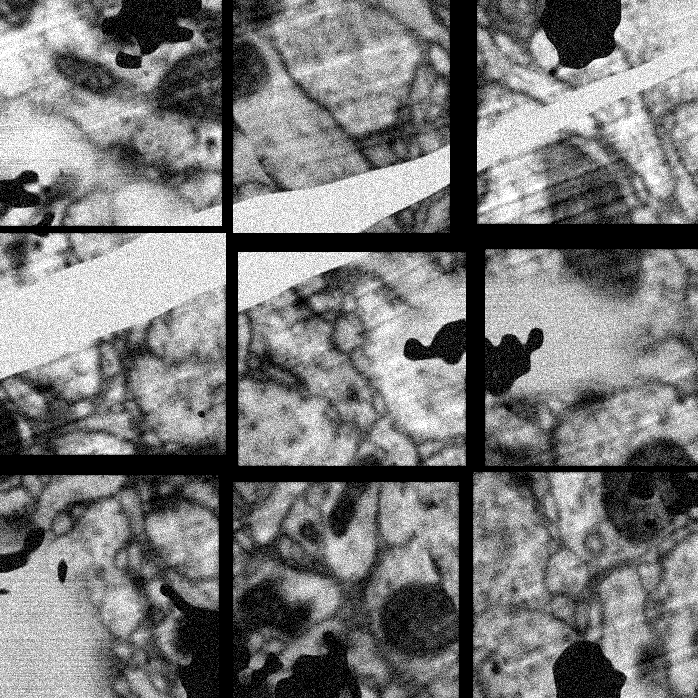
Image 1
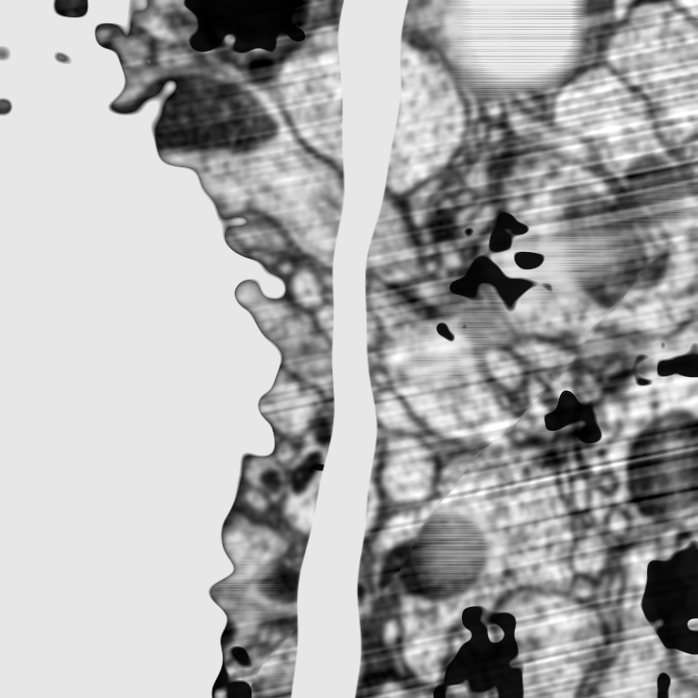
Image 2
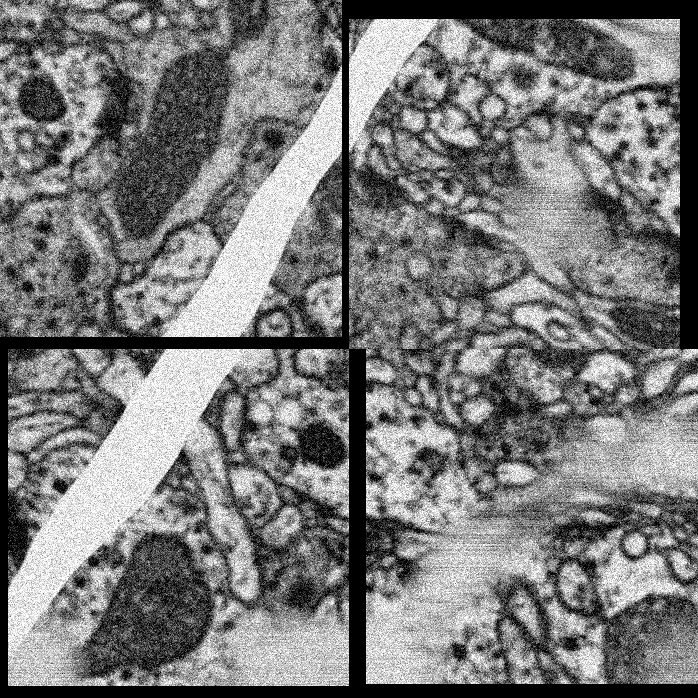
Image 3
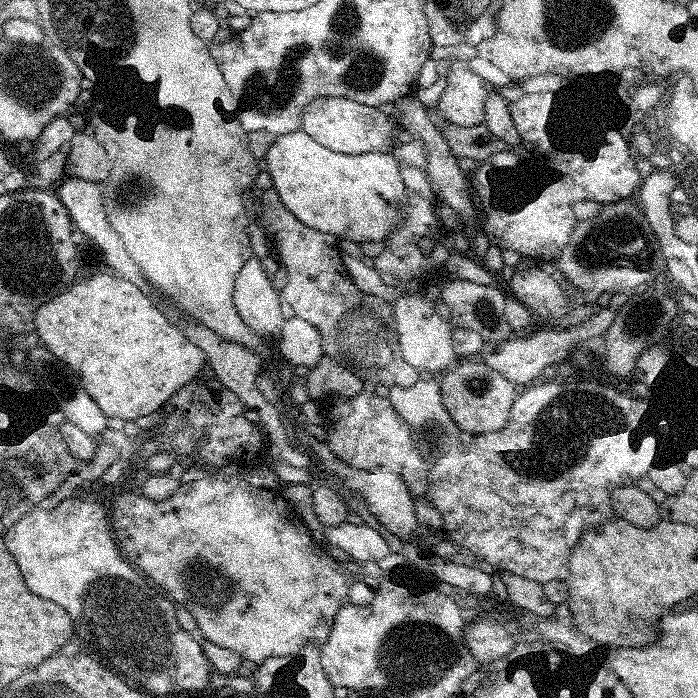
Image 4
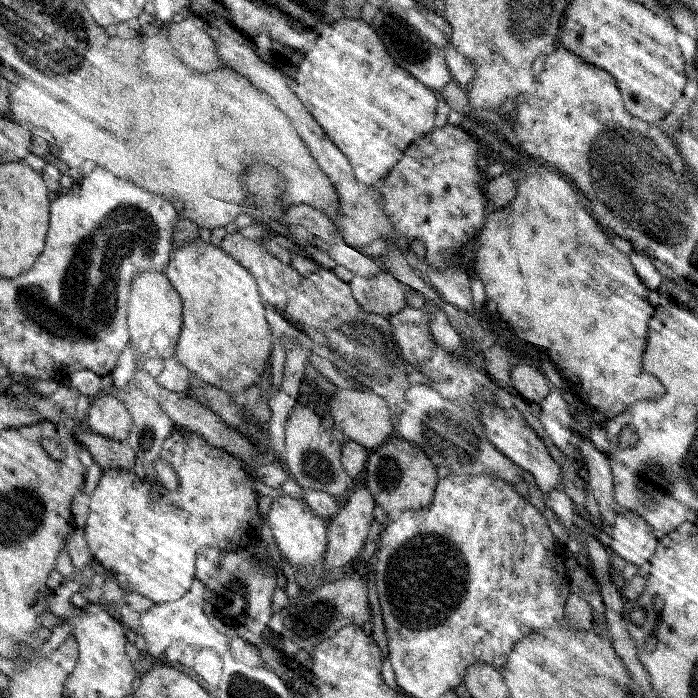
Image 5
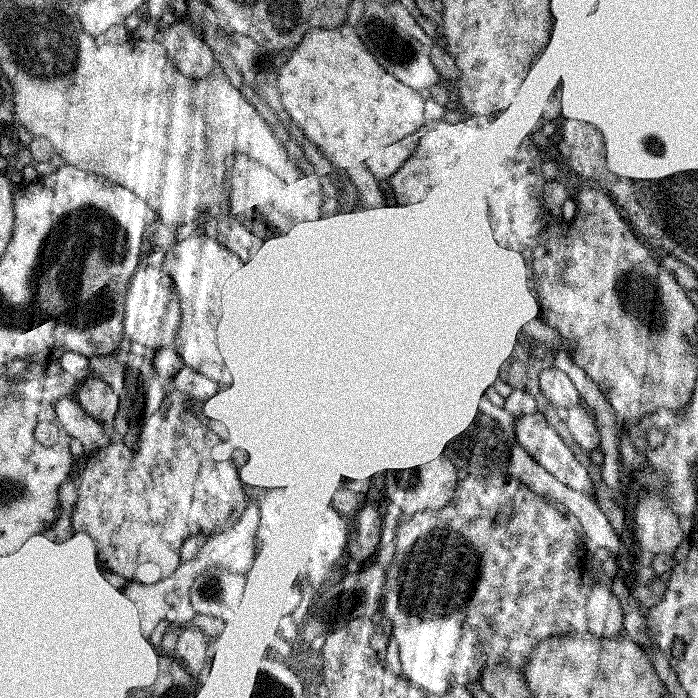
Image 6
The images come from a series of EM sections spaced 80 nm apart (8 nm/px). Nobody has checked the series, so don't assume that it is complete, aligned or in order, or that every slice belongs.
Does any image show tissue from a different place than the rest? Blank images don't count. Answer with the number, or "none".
3

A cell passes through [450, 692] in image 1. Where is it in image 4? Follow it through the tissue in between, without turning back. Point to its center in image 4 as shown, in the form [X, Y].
[632, 505]

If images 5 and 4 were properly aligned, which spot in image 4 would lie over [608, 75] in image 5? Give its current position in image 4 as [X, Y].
[28, 586]

